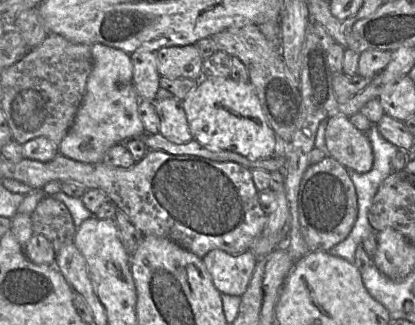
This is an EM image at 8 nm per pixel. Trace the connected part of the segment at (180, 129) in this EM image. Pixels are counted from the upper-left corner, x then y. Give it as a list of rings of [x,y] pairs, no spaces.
[[[163,99],[153,105],[160,119],[161,135],[175,144],[185,144],[193,139],[181,99]]]

